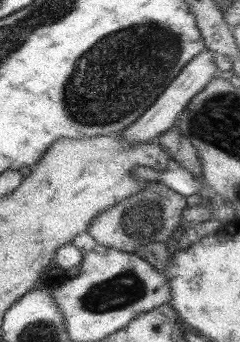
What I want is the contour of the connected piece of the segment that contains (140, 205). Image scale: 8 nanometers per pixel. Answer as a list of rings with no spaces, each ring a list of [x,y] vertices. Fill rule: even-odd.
[[[148,181],[145,189],[100,213],[88,224],[86,231],[103,248],[134,253],[139,246],[148,243],[163,243],[171,239],[181,223],[181,211],[186,207],[186,195],[179,195],[158,181]]]

